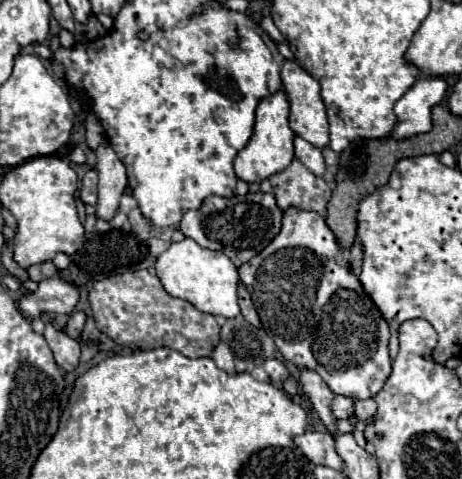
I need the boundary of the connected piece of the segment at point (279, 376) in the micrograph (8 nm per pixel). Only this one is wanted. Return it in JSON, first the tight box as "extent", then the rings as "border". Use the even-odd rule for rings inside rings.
{"extent":[263,358,289,380],"border":[[[277,358],[265,360],[265,362],[263,362],[263,370],[269,374],[271,380],[285,380],[287,374],[289,374],[287,368],[285,368],[285,364],[283,364],[281,360],[277,360]]]}

